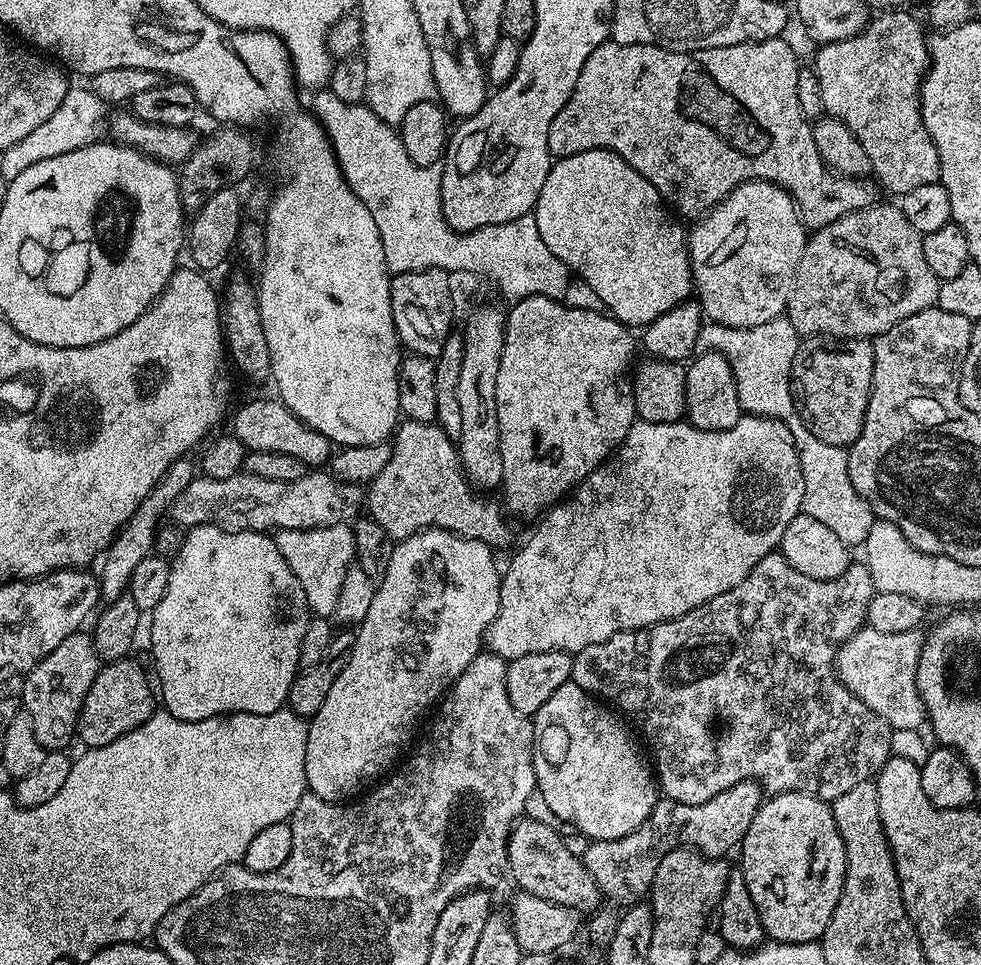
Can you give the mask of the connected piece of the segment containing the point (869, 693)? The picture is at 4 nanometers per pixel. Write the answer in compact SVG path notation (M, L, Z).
M865 626L840 645L836 654L838 679L866 706L870 706L874 714L886 718L888 725L897 733L912 732L926 724L924 703L916 685L924 637L925 633L920 630L882 634L882 630Z

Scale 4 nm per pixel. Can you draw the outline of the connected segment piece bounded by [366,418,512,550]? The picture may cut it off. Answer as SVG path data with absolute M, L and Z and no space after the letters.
M404 418L397 423L390 462L386 462L386 466L382 466L382 470L367 485L366 512L396 542L428 528L441 528L453 532L456 536L480 540L493 550L506 547L512 540L512 528L508 525L509 517L501 501L491 500L488 494L474 490L473 485L469 484L464 476L464 468L460 464L460 454L453 437L447 436L435 422L423 424L417 420Z

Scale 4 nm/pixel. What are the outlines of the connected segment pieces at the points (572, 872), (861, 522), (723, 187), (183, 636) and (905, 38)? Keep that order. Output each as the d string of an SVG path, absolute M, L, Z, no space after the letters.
M521 818L512 825L508 836L508 866L516 879L516 888L561 904L564 908L579 910L588 914L601 907L602 893L594 882L592 874L586 870L583 859L568 849L568 844L559 836L555 828L527 818Z
M787 315L762 322L753 328L724 328L721 324L705 323L698 334L697 349L721 352L734 370L738 386L738 402L744 412L751 409L763 413L782 414L795 433L796 453L804 483L803 515L818 518L822 526L834 530L849 546L863 545L874 522L872 507L854 490L848 473L848 448L830 446L822 438L814 438L800 417L798 401L792 387L794 354L802 343Z
M784 38L753 40L750 44L703 48L693 52L660 48L657 44L614 44L611 42L600 44L590 54L590 58L586 58L586 66L582 66L582 74L578 74L574 94L568 99L566 106L562 106L562 110L558 110L558 114L550 126L548 150L556 158L578 154L591 148L605 148L618 153L625 162L634 166L634 170L638 170L638 174L642 174L642 178L646 178L656 187L661 198L671 205L681 217L699 218L705 215L709 210L715 208L724 197L729 196L739 184L744 184L747 180L768 180L771 184L785 188L795 200L796 206L800 210L800 219L804 221L805 229L808 230L830 226L830 222L834 222L846 214L872 207L878 200L878 196L876 196L878 188L871 179L837 176L828 165L822 162L822 154L818 154L818 146L814 146L812 124L805 119L799 108L798 76L802 64L796 61L796 52L786 41L787 39Z
M200 524L184 532L182 550L171 560L170 586L166 586L166 594L162 594L162 602L150 614L152 620L152 664L156 667L155 679L158 681L158 696L164 699L163 707L174 718L179 720L205 720L211 716L223 716L233 712L246 714L262 714L269 716L288 703L290 686L295 682L300 666L300 647L302 634L306 634L306 626L310 619L306 594L302 590L302 582L294 578L294 570L286 566L286 558L278 550L275 539L263 532L234 532L227 528L219 528L213 524Z
M884 10L873 15L868 27L845 40L819 45L814 71L817 74L822 102L827 115L841 120L862 142L866 158L870 158L872 171L879 187L893 192L896 198L904 196L917 186L940 183L940 159L932 136L926 130L920 113L920 86L928 70L930 57L925 25L915 20L908 10Z

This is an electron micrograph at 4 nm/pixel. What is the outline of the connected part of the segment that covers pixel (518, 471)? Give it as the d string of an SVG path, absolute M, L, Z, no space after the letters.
M531 296L525 300L517 300L507 309L504 325L504 349L502 362L498 366L498 386L496 387L496 401L498 402L498 430L500 431L500 449L502 450L502 478L500 484L504 488L502 504L513 517L539 517L545 510L563 501L582 483L593 470L599 468L615 449L626 438L630 426L635 424L638 417L634 398L632 397L631 379L624 378L620 384L620 375L627 373L633 367L632 355L636 352L636 344L632 341L629 325L620 323L615 316L594 310L574 310L558 300L551 300L545 296Z

